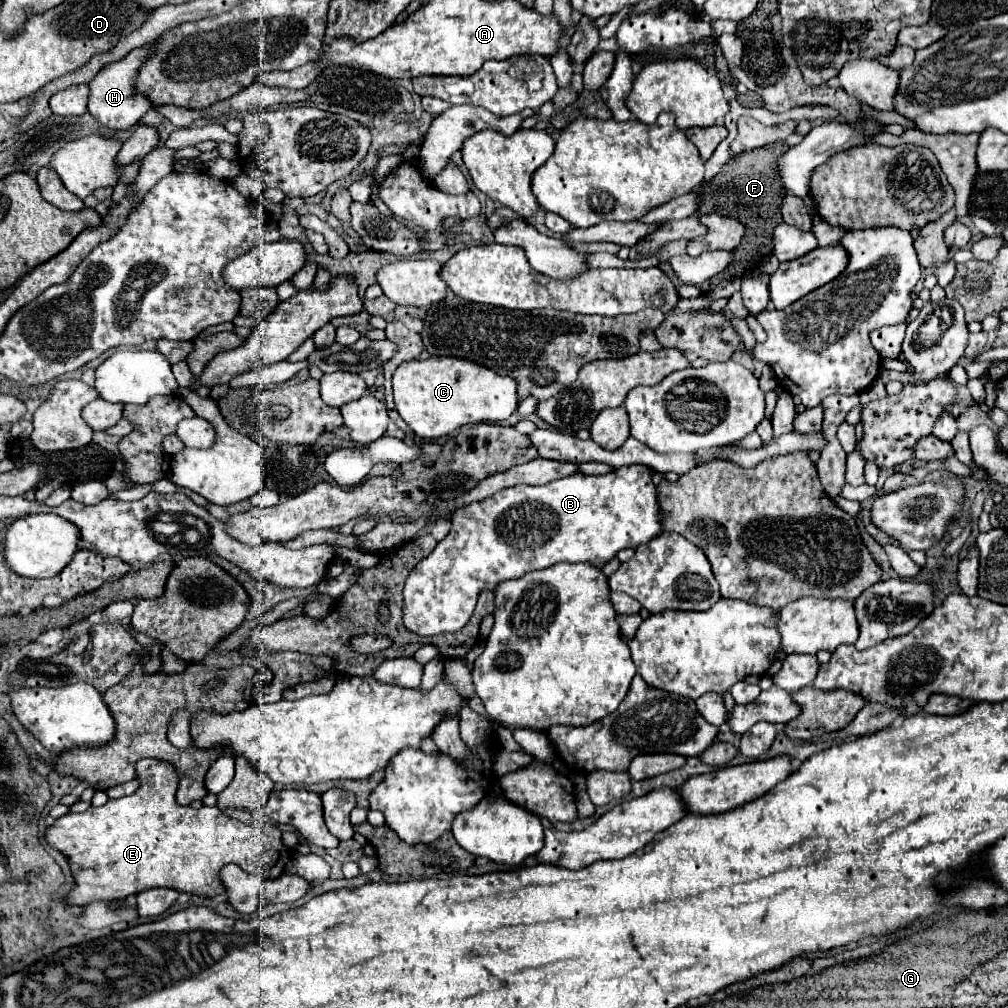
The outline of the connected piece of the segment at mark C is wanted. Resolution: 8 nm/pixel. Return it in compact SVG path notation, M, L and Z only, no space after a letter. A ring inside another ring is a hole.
M427 358L427 360L411 360L403 362L393 376L393 396L399 416L409 424L409 428L421 438L441 438L449 432L477 422L503 422L517 410L517 382L511 378L501 378L483 366L471 364L461 358Z

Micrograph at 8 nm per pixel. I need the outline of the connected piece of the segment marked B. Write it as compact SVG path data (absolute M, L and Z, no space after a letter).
M623 466L623 468L617 468L605 476L587 476L587 474L581 474L581 472L575 472L571 476L565 476L561 480L553 480L551 484L545 484L545 486L515 486L515 488L509 488L509 490L501 490L497 494L493 494L493 498L485 498L485 502L477 502L477 504L469 504L461 510L455 510L453 516L451 516L451 530L449 534L437 542L437 546L433 548L433 552L423 558L415 570L409 574L407 578L407 584L405 584L405 590L403 590L403 596L405 596L405 626L419 634L419 636L433 636L433 634L445 634L445 632L459 632L471 618L473 610L475 610L475 604L477 604L477 598L483 590L489 590L489 592L495 592L495 588L499 586L499 582L503 580L511 580L511 578L521 578L525 576L527 572L531 570L543 570L543 568L549 568L553 564L559 564L559 562L571 562L571 564L577 564L577 562L591 562L595 568L603 568L609 560L613 560L617 556L619 550L623 548L637 548L639 544L645 544L649 542L651 538L655 538L659 532L661 532L661 516L657 514L657 498L655 498L655 484L651 482L651 476L653 476L653 470L647 468L647 466Z

